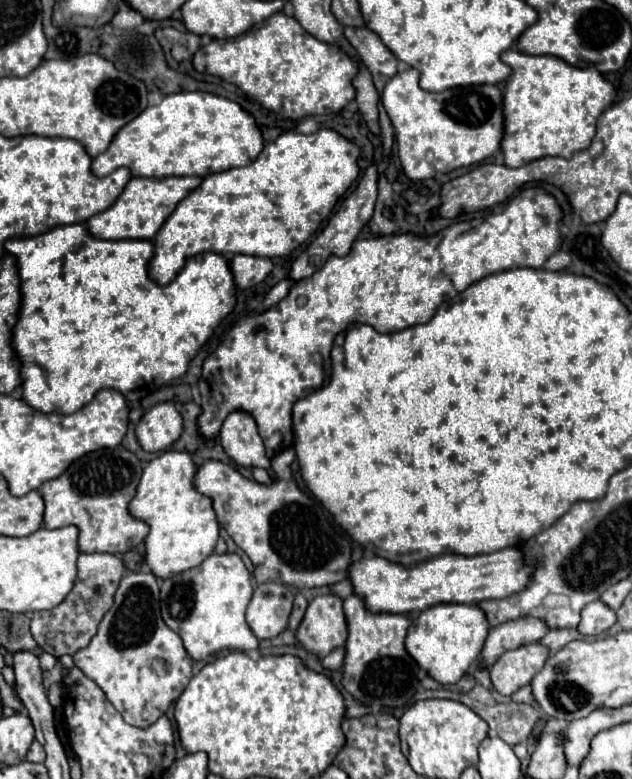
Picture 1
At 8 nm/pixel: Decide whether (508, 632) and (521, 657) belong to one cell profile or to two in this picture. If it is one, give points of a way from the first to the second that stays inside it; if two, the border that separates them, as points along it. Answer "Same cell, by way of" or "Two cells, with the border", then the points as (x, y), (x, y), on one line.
Two cells, with the border (490, 669), (504, 652), (515, 650), (526, 644), (539, 642)

